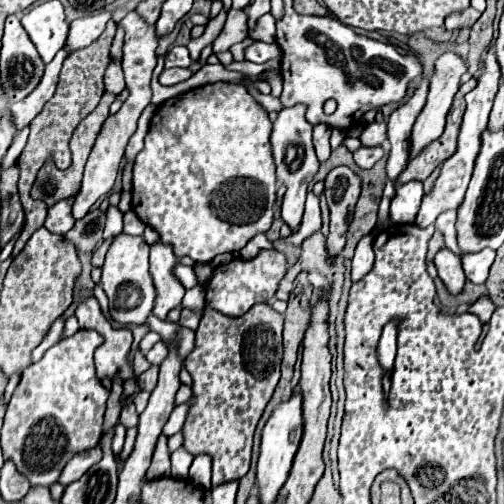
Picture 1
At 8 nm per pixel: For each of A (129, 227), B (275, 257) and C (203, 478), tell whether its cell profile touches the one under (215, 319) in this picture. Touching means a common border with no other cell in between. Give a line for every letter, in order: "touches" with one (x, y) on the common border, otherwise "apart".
A: apart
B: touches (240, 315)
C: touches (210, 465)

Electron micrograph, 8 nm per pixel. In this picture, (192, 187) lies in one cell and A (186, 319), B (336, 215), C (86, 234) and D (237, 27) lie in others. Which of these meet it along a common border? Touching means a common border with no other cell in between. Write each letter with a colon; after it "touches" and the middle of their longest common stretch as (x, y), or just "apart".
A: apart
B: apart
C: apart
D: apart

